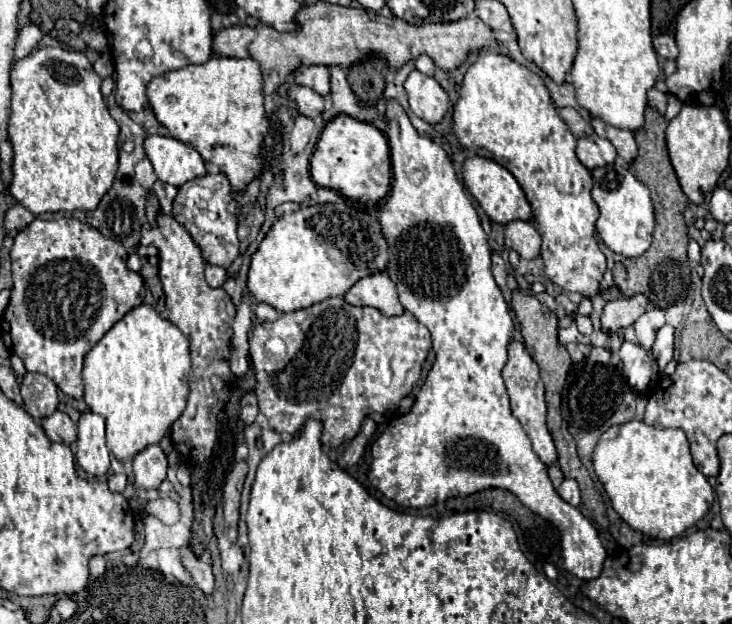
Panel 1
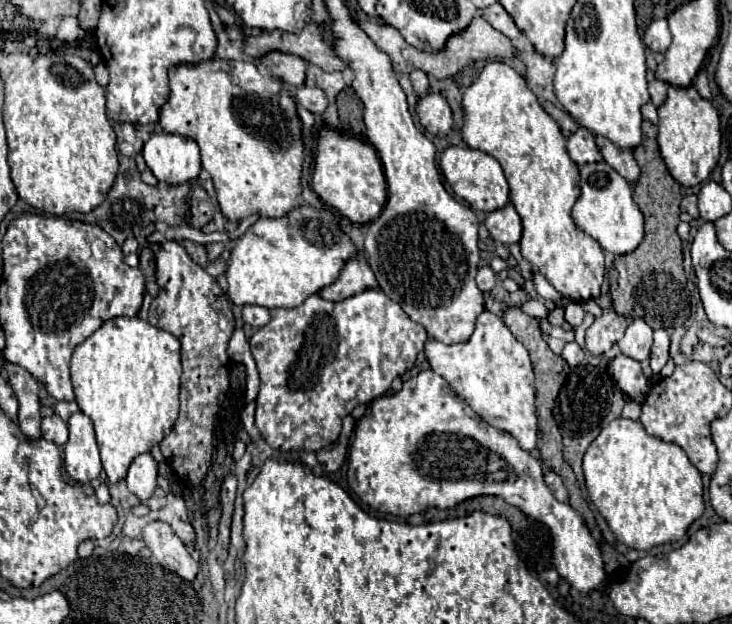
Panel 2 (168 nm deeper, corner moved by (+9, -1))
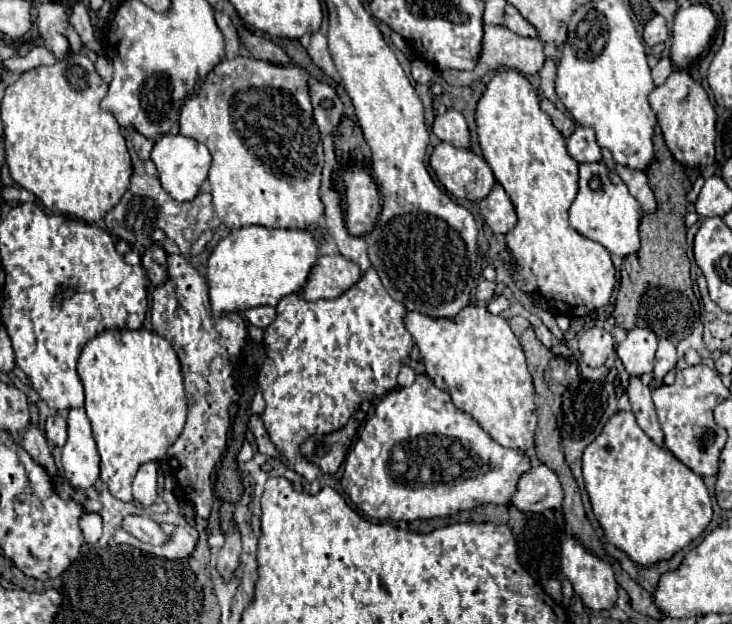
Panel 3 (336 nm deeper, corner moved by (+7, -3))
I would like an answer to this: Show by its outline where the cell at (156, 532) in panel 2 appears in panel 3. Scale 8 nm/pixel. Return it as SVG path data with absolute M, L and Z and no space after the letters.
M125 516L123 524L121 524L129 534L133 534L135 538L139 538L141 542L149 542L149 544L163 544L167 540L167 534L161 530L161 526L149 518L149 516Z

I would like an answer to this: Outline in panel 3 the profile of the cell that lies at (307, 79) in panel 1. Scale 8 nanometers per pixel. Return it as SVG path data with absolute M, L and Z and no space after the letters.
M239 28L239 36L241 36L243 46L251 52L253 58L267 60L267 62L273 62L273 64L289 64L287 54L277 44L273 44L271 40L263 38L263 36L255 36L247 28Z

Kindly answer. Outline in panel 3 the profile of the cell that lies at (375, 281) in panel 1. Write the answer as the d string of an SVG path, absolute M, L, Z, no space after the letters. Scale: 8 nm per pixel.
M341 254L319 256L317 264L309 272L309 280L305 282L301 296L305 300L333 300L341 296L341 292L349 290L359 276L361 270Z

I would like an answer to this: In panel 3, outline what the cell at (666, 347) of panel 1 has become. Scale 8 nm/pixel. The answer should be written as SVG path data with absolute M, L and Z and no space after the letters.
M659 340L659 348L657 348L657 358L655 358L655 378L663 380L667 372L675 370L677 366L677 352L675 352L675 344L671 340Z

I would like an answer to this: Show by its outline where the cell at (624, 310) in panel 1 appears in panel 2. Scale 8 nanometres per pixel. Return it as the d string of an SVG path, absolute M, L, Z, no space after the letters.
M603 310L603 314L597 316L587 330L587 336L585 336L587 350L591 354L607 352L615 342L623 338L627 326L629 326L627 316L621 316L615 310Z

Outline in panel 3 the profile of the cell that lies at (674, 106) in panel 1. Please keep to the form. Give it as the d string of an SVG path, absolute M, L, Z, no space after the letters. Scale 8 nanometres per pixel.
M663 56L663 58L657 62L657 66L653 68L653 82L655 82L657 86L663 84L665 78L671 74L671 70L673 70L673 64L671 64L669 56Z

